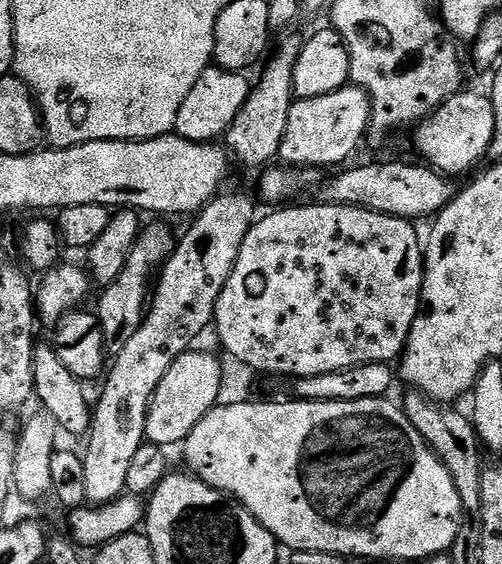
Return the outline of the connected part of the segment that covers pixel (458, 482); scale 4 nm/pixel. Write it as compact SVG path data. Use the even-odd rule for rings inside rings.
M408 392L402 401L402 409L406 420L418 428L422 440L426 440L428 447L435 452L441 464L450 472L454 480L454 488L458 488L460 505L465 511L468 510L472 516L479 515L480 501L482 500L482 447L476 430L472 426L471 417L467 413L459 414L452 410L451 405L436 402L432 398L427 398L425 394L419 392Z

